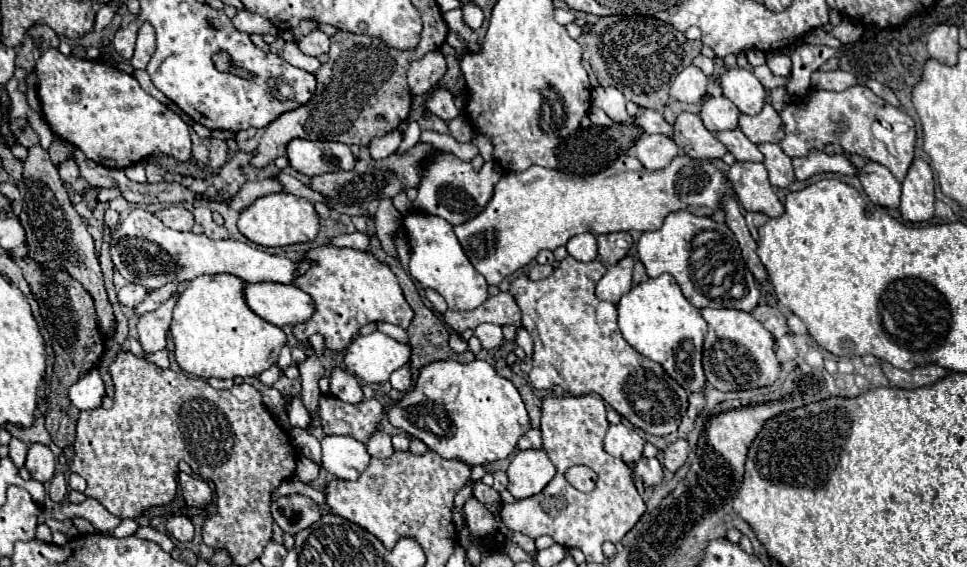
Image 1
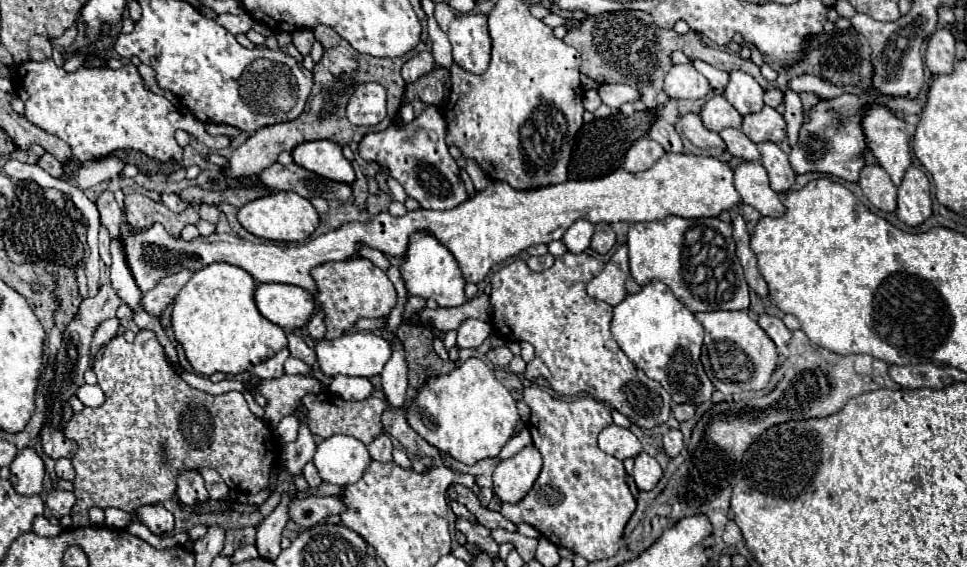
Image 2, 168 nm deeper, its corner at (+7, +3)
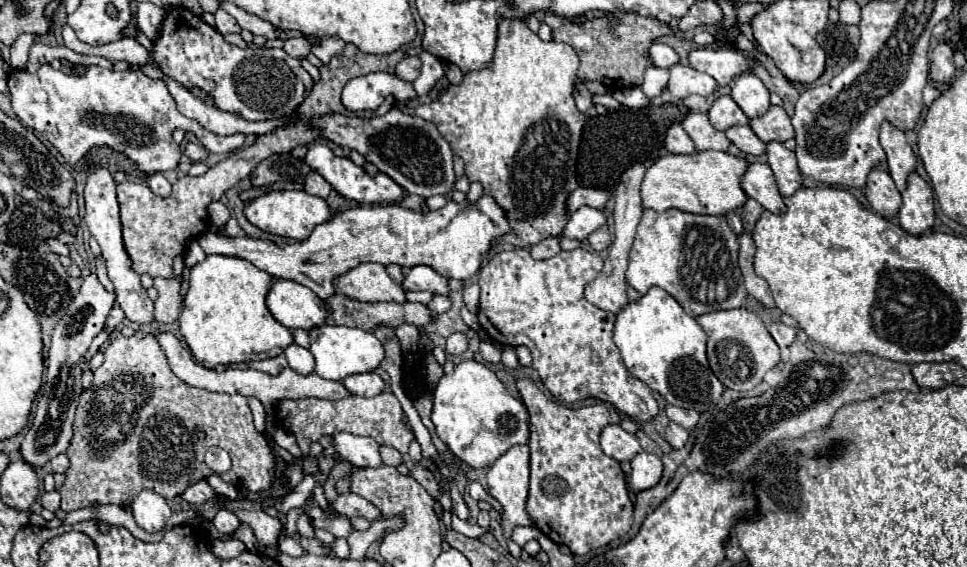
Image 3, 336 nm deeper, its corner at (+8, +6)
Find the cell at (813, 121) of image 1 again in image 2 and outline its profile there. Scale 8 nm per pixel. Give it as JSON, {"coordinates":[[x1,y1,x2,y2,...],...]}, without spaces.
{"coordinates":[[871,105,863,119,863,129,869,149,889,173,891,181,899,187,903,173,911,165,909,137,905,135,903,117,883,105]]}

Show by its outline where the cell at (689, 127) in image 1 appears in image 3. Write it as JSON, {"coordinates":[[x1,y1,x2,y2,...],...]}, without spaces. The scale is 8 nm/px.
{"coordinates":[[688,112,680,124,686,130,686,134,692,138,692,142,696,144,696,150,722,150,722,152,726,152,730,146,724,132,714,130,706,114]]}

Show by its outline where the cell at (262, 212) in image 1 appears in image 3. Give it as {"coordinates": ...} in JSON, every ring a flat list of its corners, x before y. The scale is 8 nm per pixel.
{"coordinates":[[284,190,284,192,270,192,270,194,250,200,244,208,244,216,256,228,268,234,278,234,278,236,286,236,294,240,306,240,312,234,314,226,330,220,330,208,326,200,318,196,310,196,302,190]]}

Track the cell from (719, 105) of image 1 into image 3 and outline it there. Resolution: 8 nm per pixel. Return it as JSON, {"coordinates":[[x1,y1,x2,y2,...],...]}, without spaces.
{"coordinates":[[730,96,716,98,708,110,708,118,716,130,726,130,730,126,744,126,750,120]]}

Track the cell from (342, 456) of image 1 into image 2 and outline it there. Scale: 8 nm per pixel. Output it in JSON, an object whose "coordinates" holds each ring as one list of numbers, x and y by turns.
{"coordinates":[[333,435,321,441,313,457,319,477,343,487,359,481,371,461,367,447,349,435]]}

